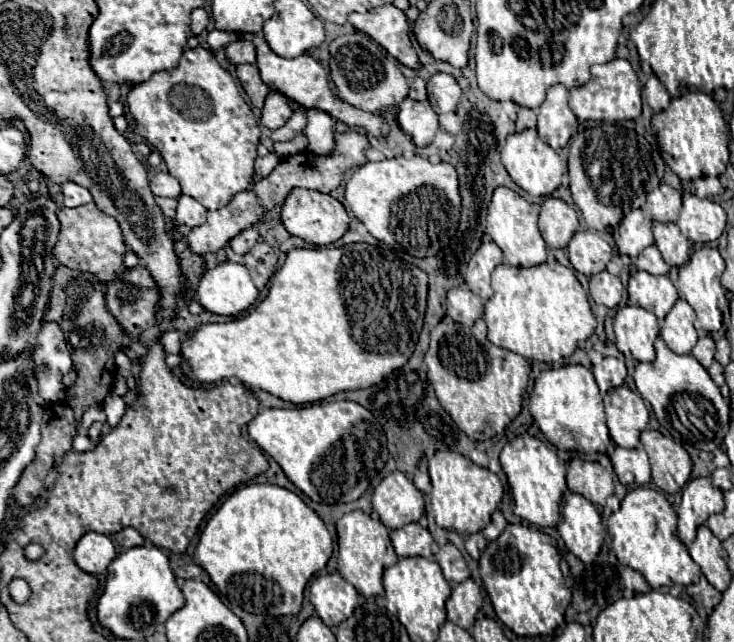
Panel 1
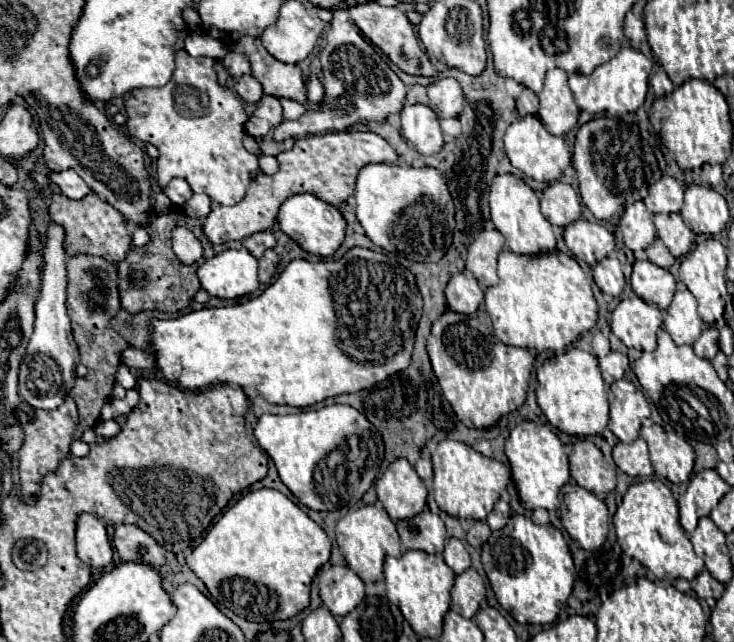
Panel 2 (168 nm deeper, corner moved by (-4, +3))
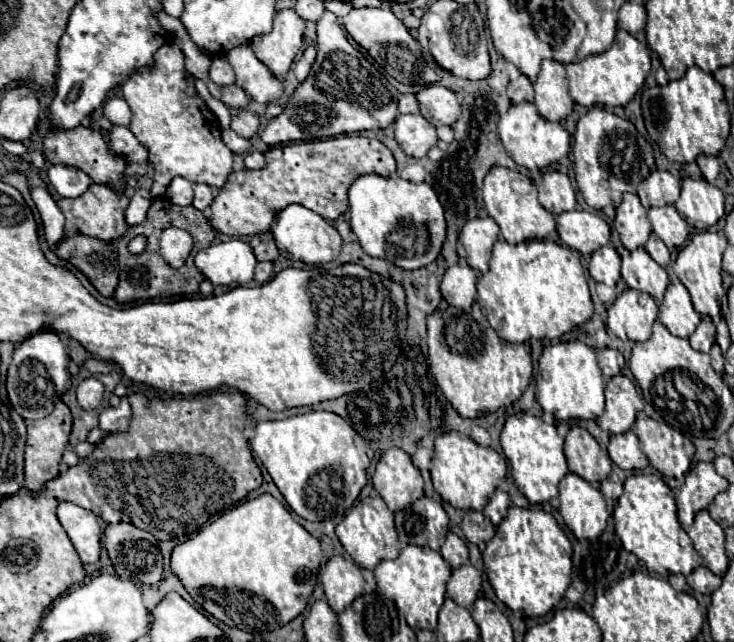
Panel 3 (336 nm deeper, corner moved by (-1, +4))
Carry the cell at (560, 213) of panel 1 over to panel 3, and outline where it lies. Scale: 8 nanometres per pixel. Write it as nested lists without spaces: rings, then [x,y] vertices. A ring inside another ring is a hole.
[[[547,171],[539,183],[539,203],[553,215],[573,211],[577,201],[569,177],[559,171]]]

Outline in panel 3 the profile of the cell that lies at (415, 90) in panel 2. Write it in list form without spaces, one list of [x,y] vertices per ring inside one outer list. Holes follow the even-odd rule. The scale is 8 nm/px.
[[[401,95],[399,97],[399,113],[419,113],[419,103],[415,95]]]

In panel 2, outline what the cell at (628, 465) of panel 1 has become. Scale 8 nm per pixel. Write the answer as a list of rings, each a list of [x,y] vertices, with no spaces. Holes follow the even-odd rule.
[[[636,438],[632,444],[618,442],[614,446],[614,462],[624,474],[634,478],[646,478],[654,474],[648,458],[648,446],[642,438]]]

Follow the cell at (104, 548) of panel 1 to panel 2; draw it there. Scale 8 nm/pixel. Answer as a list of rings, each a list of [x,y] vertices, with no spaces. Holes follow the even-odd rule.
[[[82,512],[76,520],[76,548],[78,558],[92,568],[108,566],[114,556],[114,550],[108,542],[106,526],[100,518],[88,512]]]

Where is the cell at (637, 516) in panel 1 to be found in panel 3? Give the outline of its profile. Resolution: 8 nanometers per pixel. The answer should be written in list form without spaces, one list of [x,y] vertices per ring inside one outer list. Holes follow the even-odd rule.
[[[643,473],[627,477],[623,485],[623,495],[619,497],[613,511],[613,521],[615,533],[621,539],[623,547],[629,553],[637,555],[637,559],[645,563],[647,571],[667,579],[671,573],[689,575],[693,569],[701,565],[701,557],[697,555],[689,535],[677,521],[673,491],[665,485],[663,479]]]

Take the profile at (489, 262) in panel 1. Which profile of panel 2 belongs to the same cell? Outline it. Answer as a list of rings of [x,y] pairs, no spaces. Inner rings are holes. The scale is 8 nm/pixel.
[[[496,228],[482,230],[476,240],[468,246],[466,270],[470,270],[478,284],[486,290],[492,284],[498,284],[496,276],[496,258],[504,250],[504,236]]]

